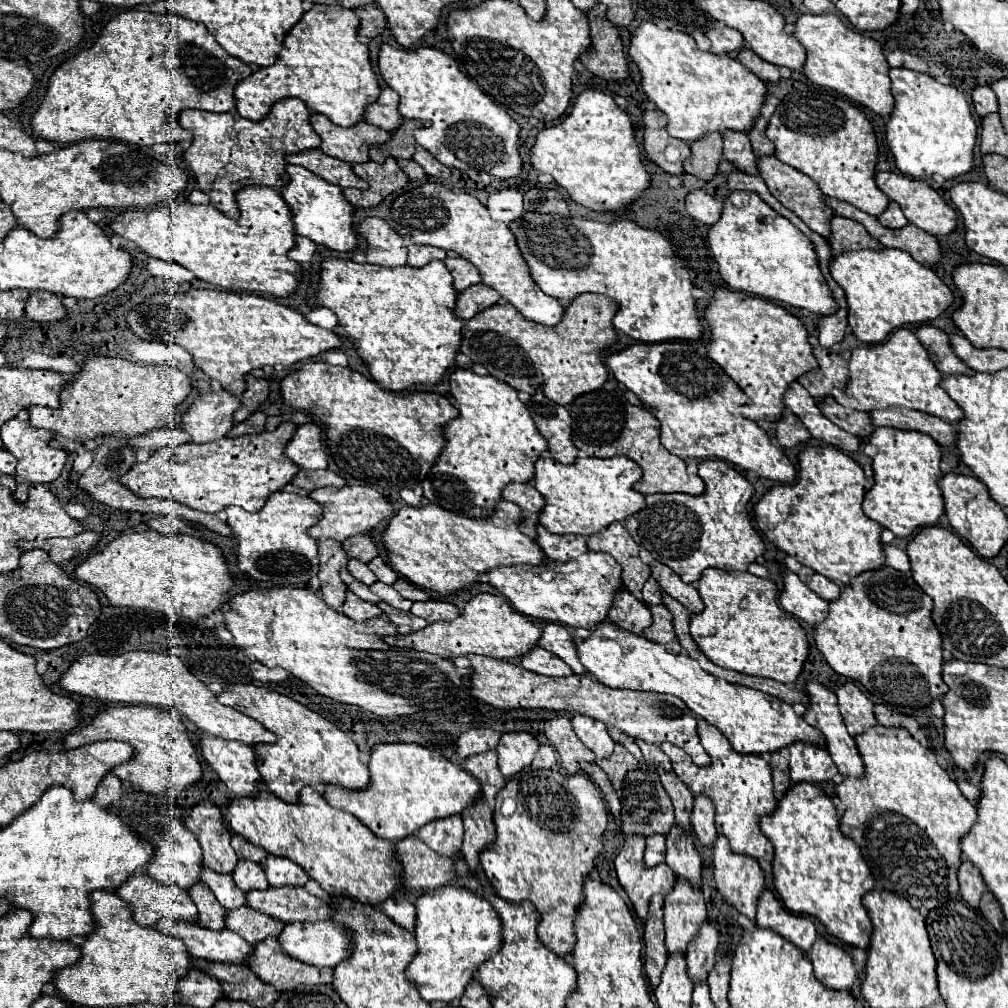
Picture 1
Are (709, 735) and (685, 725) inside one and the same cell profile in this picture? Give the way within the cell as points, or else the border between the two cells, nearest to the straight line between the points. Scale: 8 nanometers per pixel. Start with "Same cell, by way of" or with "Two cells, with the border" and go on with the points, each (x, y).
Two cells, with the border (661, 745), (665, 742), (671, 743), (683, 749), (696, 765), (709, 765), (711, 763), (710, 756), (702, 747), (698, 737), (697, 718)

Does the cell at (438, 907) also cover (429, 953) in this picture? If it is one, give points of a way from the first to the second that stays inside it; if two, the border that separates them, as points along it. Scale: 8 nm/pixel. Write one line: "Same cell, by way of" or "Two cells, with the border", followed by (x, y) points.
Same cell, by way of (432, 943), (434, 956)

